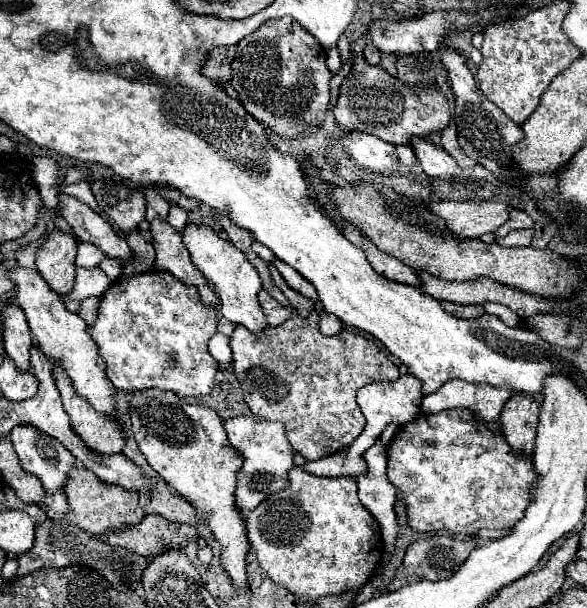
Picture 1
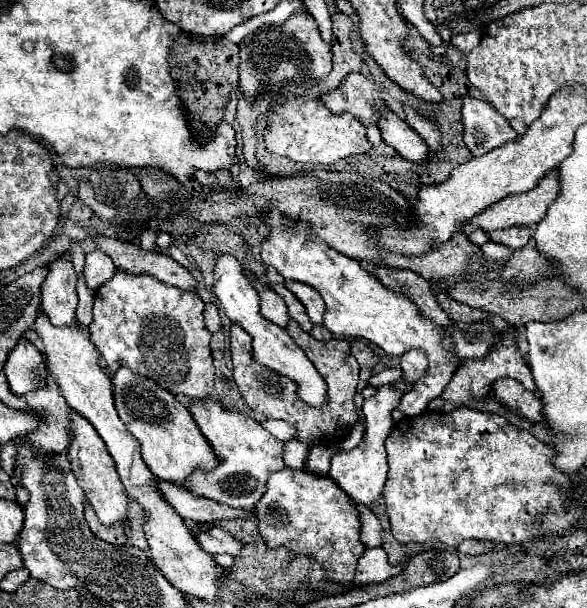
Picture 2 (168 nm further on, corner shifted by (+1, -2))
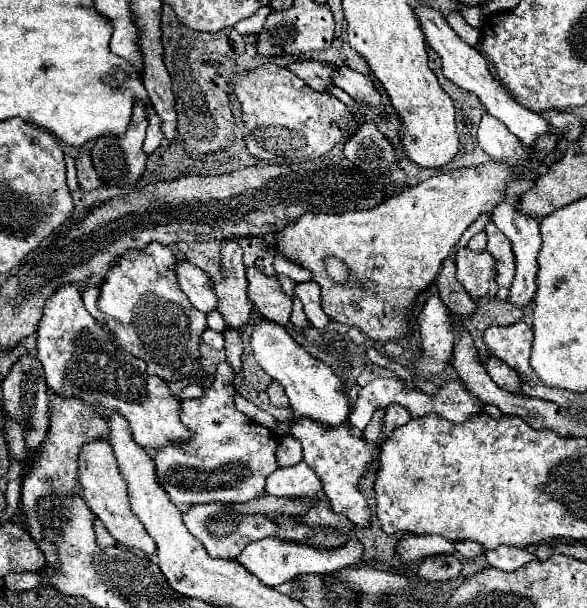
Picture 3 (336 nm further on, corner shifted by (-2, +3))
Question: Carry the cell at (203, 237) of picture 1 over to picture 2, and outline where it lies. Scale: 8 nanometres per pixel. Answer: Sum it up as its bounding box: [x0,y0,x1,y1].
[214,254,326,406]

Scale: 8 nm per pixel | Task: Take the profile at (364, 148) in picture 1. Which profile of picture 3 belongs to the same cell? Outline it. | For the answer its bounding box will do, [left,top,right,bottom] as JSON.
[233,63,353,161]

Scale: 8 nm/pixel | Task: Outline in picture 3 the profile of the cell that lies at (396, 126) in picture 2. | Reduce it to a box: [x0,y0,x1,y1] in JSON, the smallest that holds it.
[331,65,383,109]

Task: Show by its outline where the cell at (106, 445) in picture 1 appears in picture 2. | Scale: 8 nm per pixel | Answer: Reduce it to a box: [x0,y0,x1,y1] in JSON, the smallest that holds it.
[68,410,128,526]

